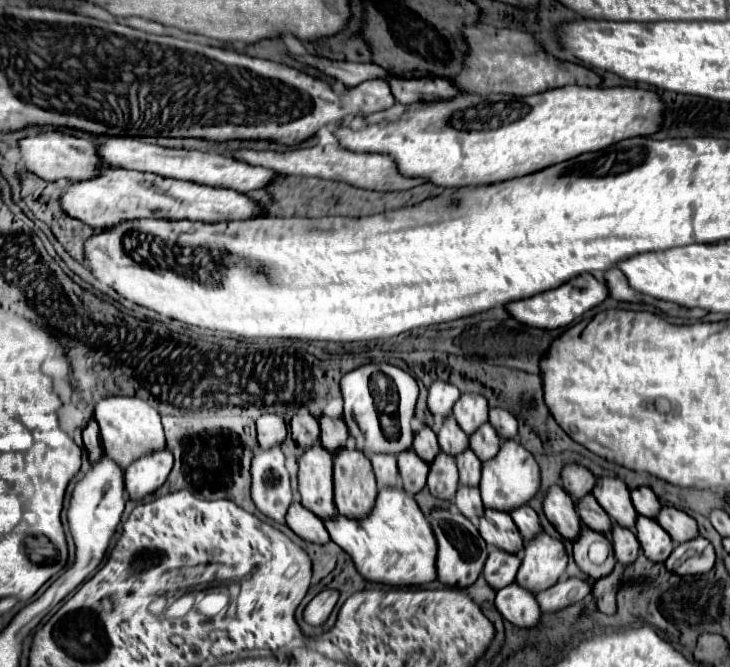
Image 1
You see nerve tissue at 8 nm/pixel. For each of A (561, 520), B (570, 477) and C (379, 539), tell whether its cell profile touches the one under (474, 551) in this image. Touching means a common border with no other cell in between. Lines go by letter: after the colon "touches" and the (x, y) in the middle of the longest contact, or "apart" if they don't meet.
A: apart
B: apart
C: touches (436, 547)

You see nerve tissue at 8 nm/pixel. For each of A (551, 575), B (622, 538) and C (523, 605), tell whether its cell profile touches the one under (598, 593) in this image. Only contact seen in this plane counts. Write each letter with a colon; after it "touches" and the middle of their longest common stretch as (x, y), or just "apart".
A: apart
B: touches (620, 563)
C: apart

